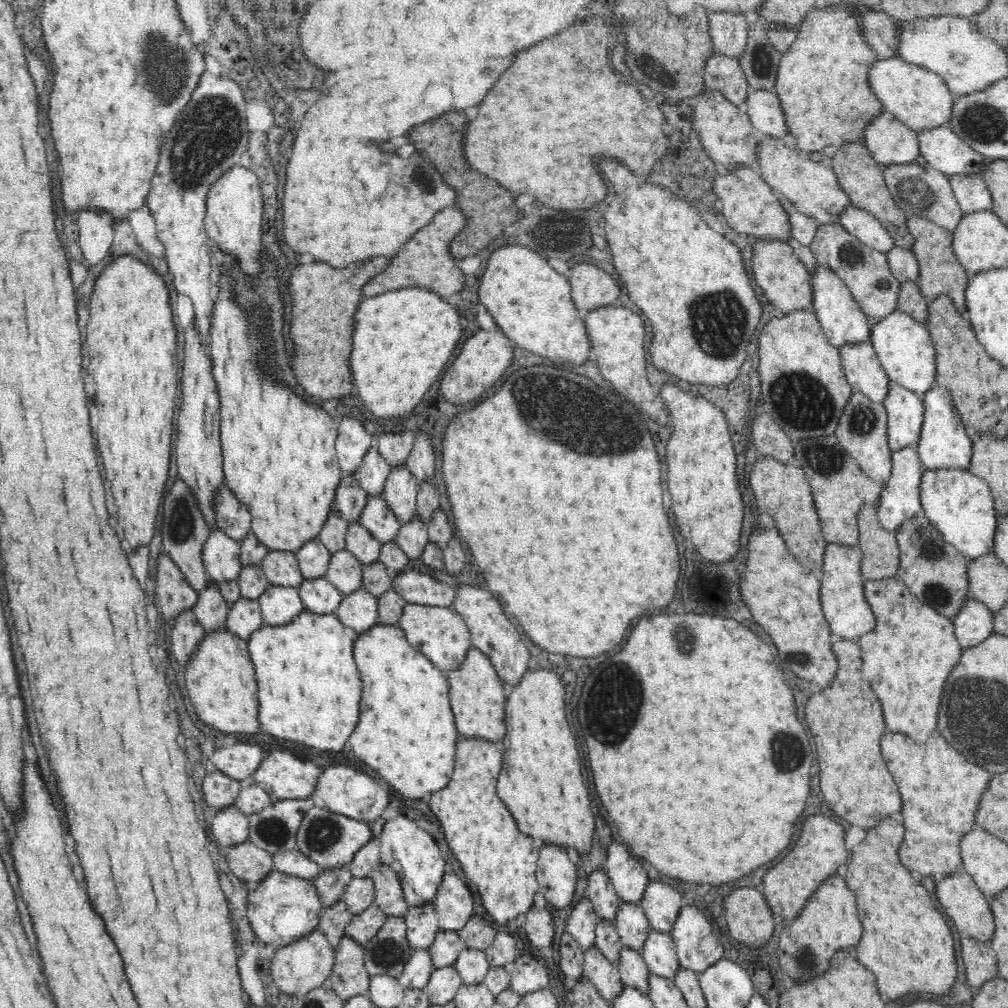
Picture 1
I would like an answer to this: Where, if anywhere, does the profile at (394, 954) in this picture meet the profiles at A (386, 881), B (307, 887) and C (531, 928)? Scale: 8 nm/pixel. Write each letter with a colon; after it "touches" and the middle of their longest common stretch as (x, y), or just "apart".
A: touches (395, 915)
B: apart
C: apart

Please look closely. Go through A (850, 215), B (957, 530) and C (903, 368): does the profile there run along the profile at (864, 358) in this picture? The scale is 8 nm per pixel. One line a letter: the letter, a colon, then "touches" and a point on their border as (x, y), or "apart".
A: apart
B: apart
C: touches (879, 361)

